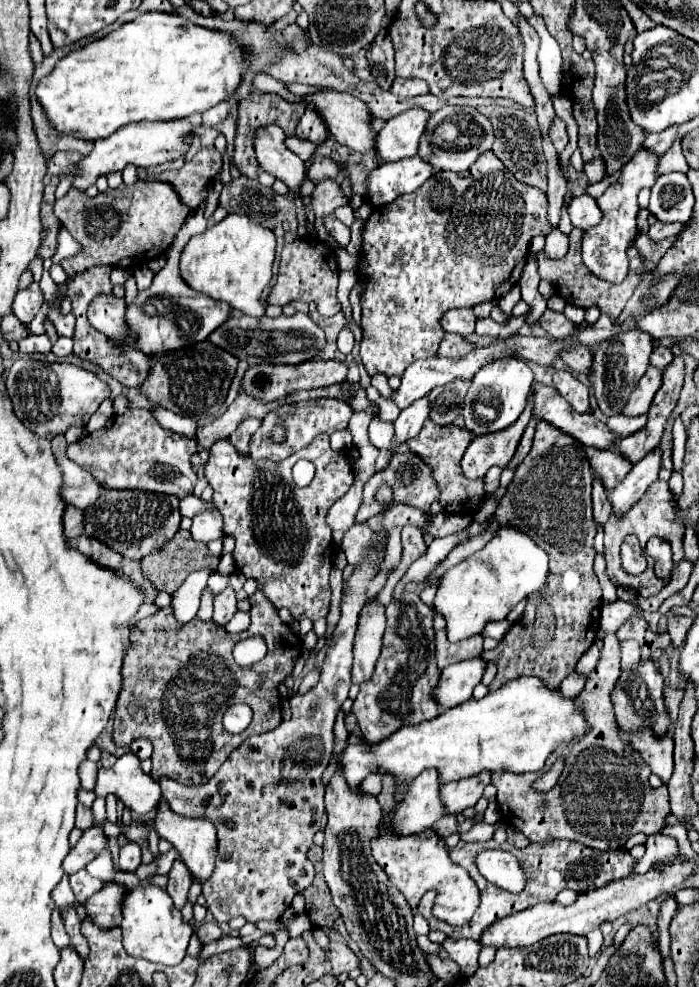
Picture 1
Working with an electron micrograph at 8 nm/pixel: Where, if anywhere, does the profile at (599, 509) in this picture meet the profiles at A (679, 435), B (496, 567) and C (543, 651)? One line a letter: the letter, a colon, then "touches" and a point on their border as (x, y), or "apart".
A: apart
B: apart
C: touches (591, 502)

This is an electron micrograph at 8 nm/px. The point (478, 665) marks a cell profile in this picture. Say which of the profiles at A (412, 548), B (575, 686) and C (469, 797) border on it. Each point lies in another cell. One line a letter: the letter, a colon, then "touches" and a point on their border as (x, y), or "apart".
A: apart
B: apart
C: apart

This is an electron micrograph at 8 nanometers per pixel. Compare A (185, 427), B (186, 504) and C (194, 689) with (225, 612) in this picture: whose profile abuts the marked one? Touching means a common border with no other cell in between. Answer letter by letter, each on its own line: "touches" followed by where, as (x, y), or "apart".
A: apart
B: apart
C: touches (216, 625)

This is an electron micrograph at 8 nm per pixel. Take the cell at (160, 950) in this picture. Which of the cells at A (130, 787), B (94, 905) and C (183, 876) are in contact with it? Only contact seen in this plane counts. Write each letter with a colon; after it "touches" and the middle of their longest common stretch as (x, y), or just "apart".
A: apart
B: touches (121, 906)
C: touches (172, 900)

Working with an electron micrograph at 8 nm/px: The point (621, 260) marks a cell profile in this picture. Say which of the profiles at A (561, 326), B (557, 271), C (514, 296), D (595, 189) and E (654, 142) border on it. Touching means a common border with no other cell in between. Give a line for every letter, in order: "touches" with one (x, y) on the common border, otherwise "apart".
A: apart
B: touches (590, 270)
C: apart
D: touches (609, 185)
E: touches (651, 152)

